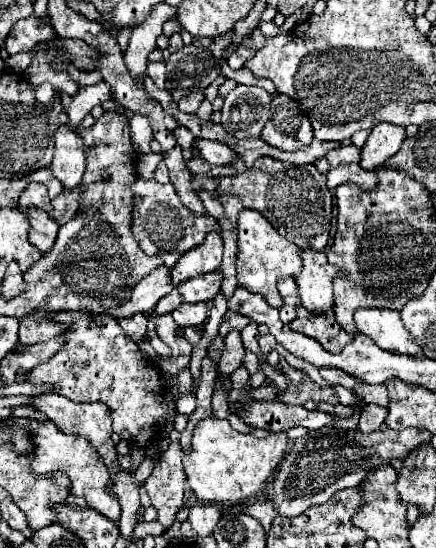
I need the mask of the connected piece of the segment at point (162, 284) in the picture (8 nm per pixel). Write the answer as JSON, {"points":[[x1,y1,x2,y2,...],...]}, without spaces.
{"points":[[162,264,162,268,156,268,138,286,134,286,132,298,126,304,122,304,118,308,112,308,106,314,114,316,114,318,132,316,134,312,150,314,152,308,158,304,158,300,174,290,174,286,170,284,170,274,172,274,172,270]]}

